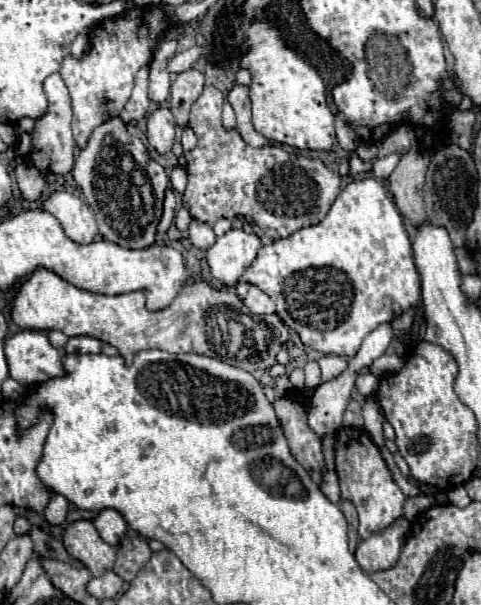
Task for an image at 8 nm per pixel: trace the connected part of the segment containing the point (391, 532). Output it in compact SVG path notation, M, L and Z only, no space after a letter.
M400 518L392 526L372 534L368 540L358 542L356 560L364 572L372 574L378 570L386 570L398 562L400 548L408 536L408 530L404 524L410 524L410 522Z

